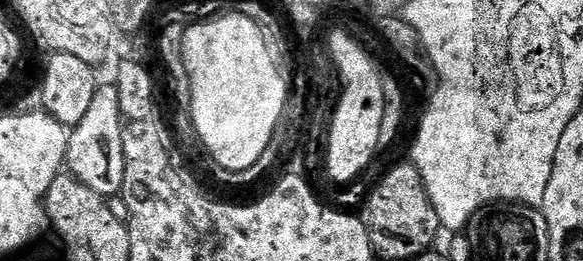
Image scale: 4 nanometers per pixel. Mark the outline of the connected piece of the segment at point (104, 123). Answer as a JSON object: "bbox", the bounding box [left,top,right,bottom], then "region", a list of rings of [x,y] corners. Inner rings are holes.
{"bbox":[65,86,125,197],"region":[[[98,86],[90,109],[84,114],[83,119],[69,131],[65,162],[68,174],[83,181],[83,185],[95,189],[95,193],[106,197],[120,196],[125,172],[125,158],[123,157],[121,102],[116,86]]]}

